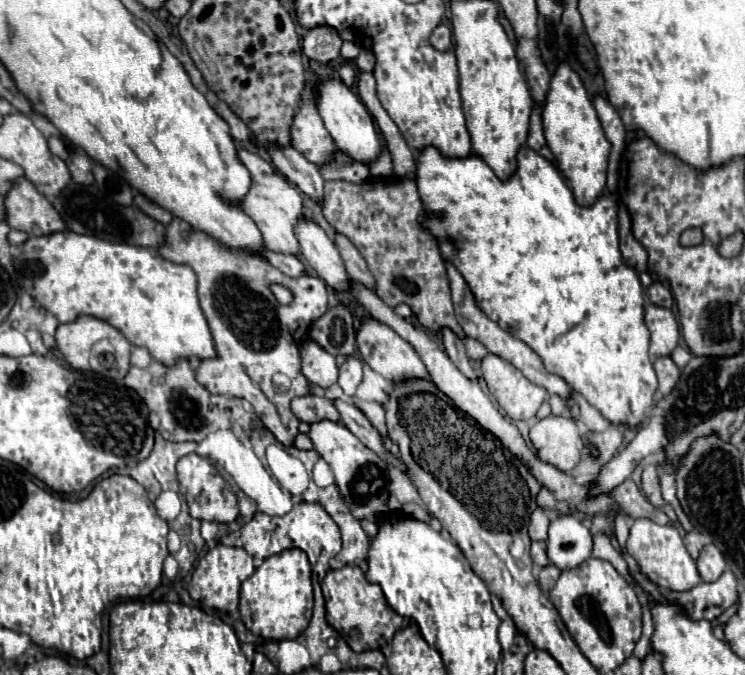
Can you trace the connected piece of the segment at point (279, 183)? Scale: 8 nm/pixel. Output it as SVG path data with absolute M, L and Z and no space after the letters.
M240 149L238 151L238 159L242 161L242 165L250 171L252 175L252 187L250 191L246 193L246 197L238 203L240 209L256 223L256 227L260 229L262 233L262 241L264 241L264 247L268 247L270 251L276 251L276 253L290 253L290 255L298 255L300 253L300 247L298 247L298 241L294 237L294 225L296 221L300 221L302 217L302 211L304 211L304 205L302 205L302 195L300 191L286 181L284 175L280 175L274 165L264 159L262 155L254 153L254 151L248 151L248 149Z

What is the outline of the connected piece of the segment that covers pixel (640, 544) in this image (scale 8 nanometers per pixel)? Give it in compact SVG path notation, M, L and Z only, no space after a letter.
M634 519L630 527L630 537L626 541L626 553L636 559L640 571L658 587L688 591L700 583L700 575L694 559L688 555L680 533L672 525L658 525L652 519Z

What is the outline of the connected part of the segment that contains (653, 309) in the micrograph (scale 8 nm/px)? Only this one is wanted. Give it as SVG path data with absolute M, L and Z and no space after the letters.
M646 303L644 323L650 331L650 357L654 359L660 355L670 355L680 339L680 331L678 331L674 313L670 309Z

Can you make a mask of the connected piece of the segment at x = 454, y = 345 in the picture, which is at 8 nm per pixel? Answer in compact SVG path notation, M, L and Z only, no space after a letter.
M442 329L442 341L444 341L444 349L450 357L450 361L458 367L458 371L468 377L470 381L478 381L478 375L466 355L466 349L464 349L464 343L450 331L450 329Z

